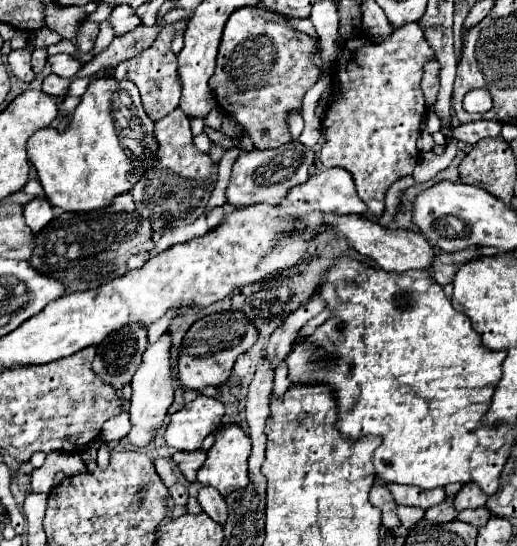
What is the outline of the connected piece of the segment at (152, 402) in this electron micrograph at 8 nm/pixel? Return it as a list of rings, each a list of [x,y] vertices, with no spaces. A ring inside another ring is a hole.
[[[167,331],[155,343],[151,343],[147,347],[147,351],[143,353],[143,363],[131,379],[131,385],[133,385],[133,397],[131,397],[133,429],[127,435],[127,439],[135,447],[145,447],[155,437],[155,431],[163,423],[163,419],[167,415],[167,409],[173,405],[175,387],[173,387],[173,365],[171,365],[171,353],[169,351],[171,351],[171,337],[169,337],[169,331]]]

